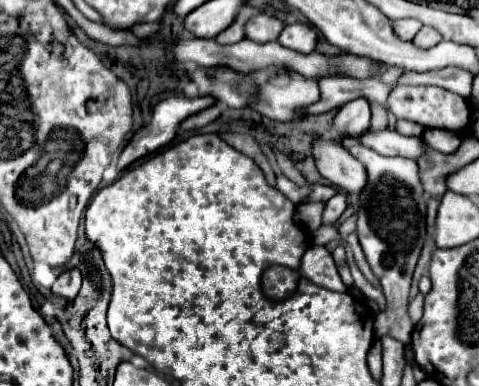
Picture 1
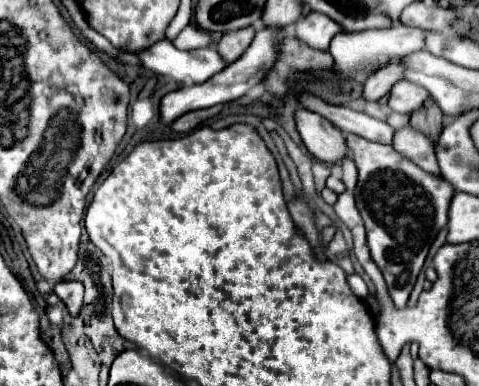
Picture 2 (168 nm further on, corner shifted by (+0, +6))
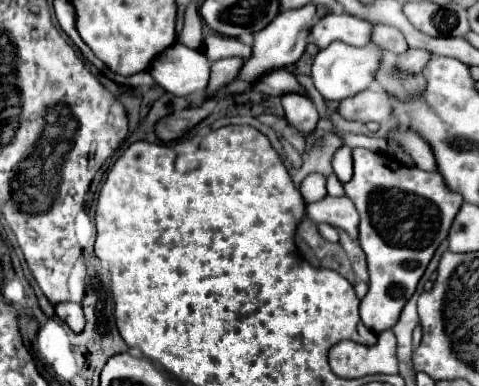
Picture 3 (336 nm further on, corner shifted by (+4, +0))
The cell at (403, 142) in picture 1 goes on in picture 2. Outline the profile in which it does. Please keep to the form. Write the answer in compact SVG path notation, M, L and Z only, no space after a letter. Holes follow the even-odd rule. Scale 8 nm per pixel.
M301 92L297 96L297 100L311 112L317 112L321 114L323 118L331 120L339 130L345 130L345 132L353 132L357 136L363 136L367 140L373 140L373 142L381 142L381 144L391 144L393 140L393 128L381 120L375 120L363 112L355 112L351 108L345 108L345 106L333 106L333 104L327 104L323 102L321 98L309 94L309 92Z

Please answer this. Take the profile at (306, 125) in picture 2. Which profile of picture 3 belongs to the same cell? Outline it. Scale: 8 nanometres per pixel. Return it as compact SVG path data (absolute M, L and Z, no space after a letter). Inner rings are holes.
M285 94L285 98L281 98L281 100L283 100L287 122L293 128L297 128L299 132L305 132L305 134L315 132L319 114L309 98L299 96L299 94Z

